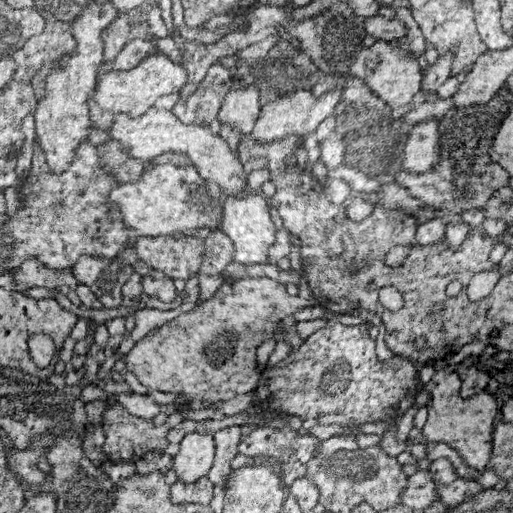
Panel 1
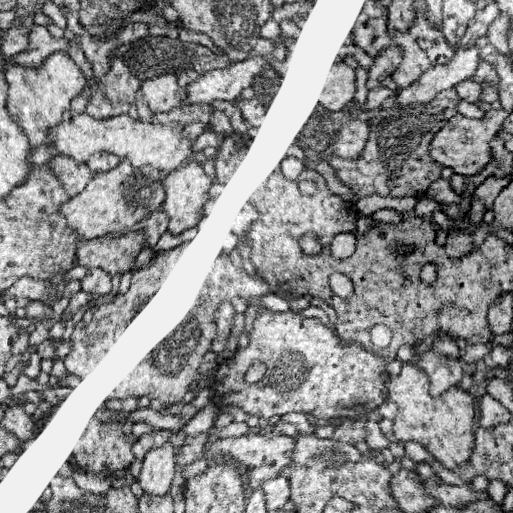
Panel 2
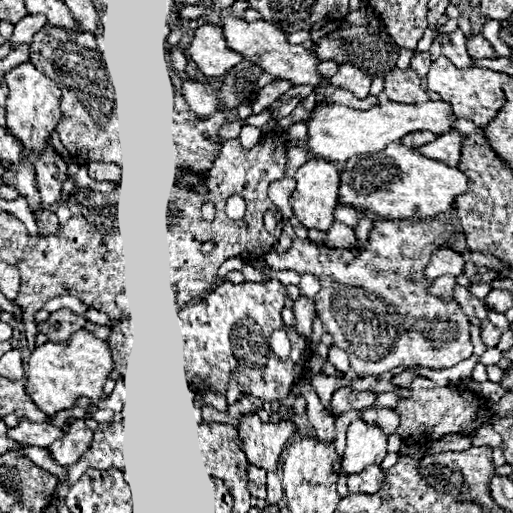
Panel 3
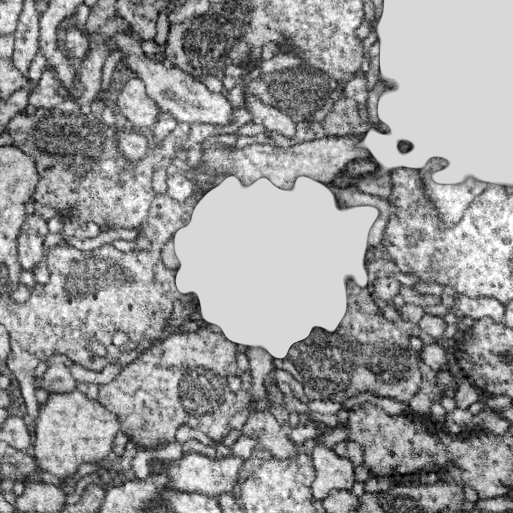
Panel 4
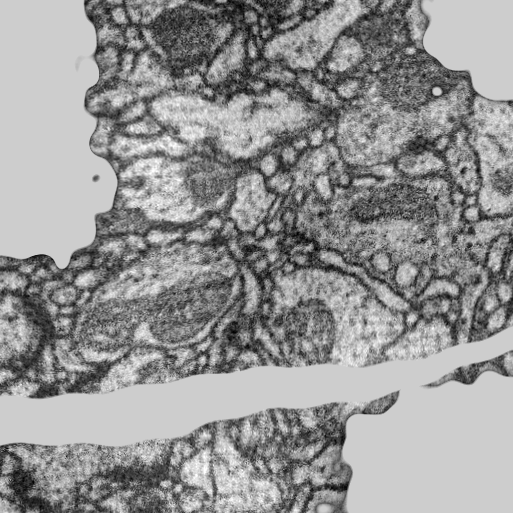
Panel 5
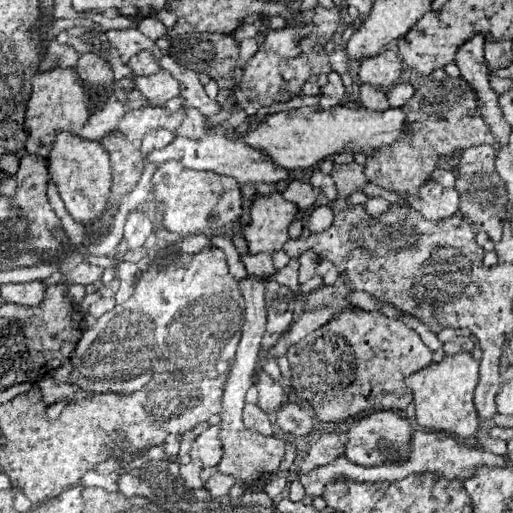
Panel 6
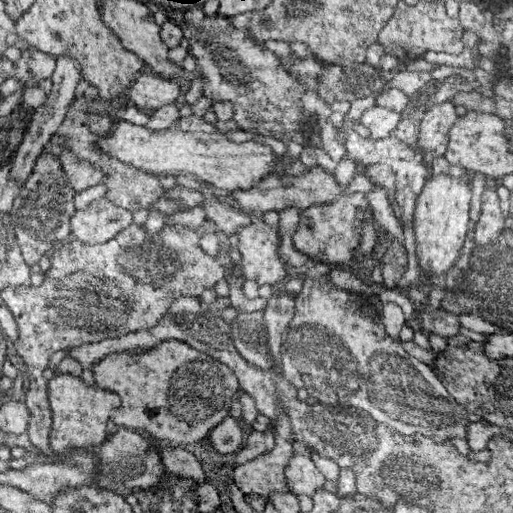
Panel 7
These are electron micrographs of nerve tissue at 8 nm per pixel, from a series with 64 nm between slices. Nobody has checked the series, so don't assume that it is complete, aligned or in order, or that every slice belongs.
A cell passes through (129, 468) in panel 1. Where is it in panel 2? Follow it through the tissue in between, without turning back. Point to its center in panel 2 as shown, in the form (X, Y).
(96, 484)

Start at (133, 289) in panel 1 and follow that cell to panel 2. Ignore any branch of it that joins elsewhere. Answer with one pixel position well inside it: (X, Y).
(73, 287)

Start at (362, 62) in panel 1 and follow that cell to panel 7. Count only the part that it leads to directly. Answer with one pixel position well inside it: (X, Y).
(149, 92)

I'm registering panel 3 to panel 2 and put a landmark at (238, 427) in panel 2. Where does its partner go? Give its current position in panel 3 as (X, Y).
(292, 409)

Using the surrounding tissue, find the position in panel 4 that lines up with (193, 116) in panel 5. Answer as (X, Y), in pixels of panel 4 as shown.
(311, 159)

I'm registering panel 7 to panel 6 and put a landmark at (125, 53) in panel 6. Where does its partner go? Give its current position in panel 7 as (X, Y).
(413, 92)

